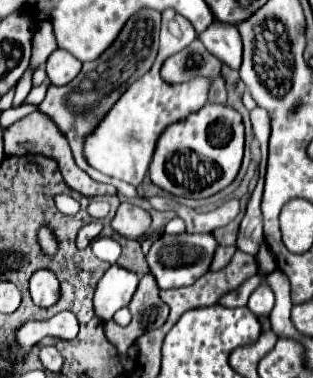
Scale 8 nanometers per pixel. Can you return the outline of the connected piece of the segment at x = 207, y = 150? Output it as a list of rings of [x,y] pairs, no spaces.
[[[206,103],[202,109],[162,131],[150,163],[150,179],[176,197],[204,199],[234,181],[242,163],[242,153],[244,125],[240,113],[230,105]]]

